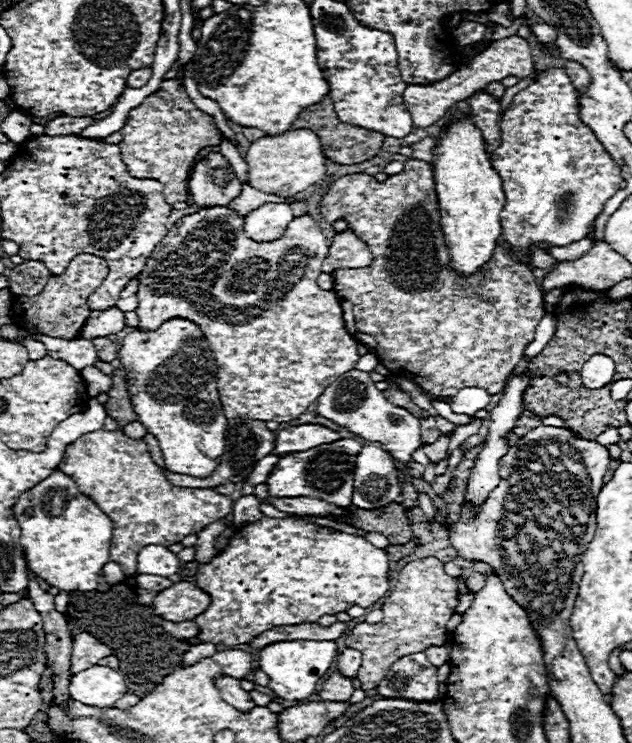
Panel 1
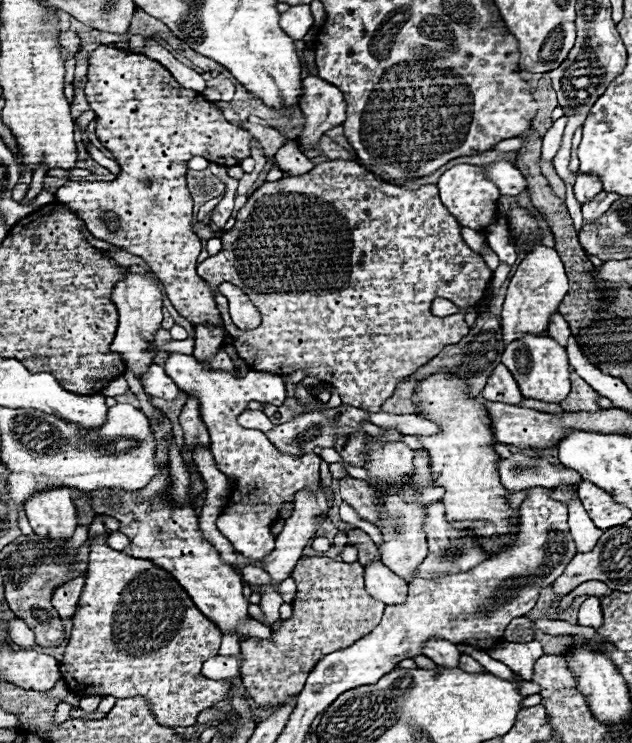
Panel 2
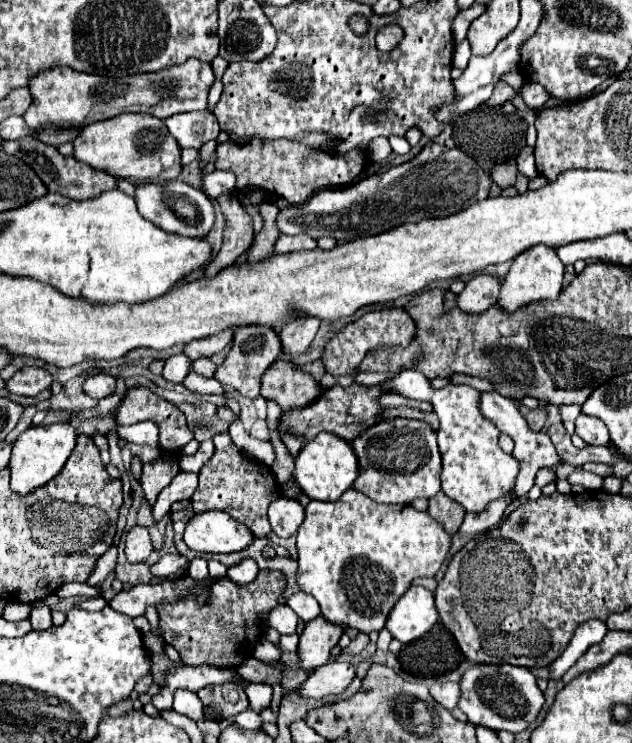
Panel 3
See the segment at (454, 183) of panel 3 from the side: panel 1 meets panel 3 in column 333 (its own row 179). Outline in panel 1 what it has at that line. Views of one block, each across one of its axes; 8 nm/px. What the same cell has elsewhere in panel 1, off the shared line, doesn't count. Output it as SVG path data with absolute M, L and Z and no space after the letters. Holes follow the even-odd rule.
M212 152L194 166L188 180L188 192L202 208L228 206L234 198L240 196L242 184L226 158L218 152Z

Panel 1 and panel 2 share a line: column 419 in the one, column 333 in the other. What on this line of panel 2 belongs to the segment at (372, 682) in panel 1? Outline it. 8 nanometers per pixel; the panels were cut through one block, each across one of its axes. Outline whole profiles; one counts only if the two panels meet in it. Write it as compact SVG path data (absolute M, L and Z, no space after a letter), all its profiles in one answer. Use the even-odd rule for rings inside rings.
M302 556L290 578L294 578L298 586L292 602L294 614L272 632L270 640L250 638L240 644L244 688L258 706L280 706L292 696L298 696L318 660L330 652L348 648L348 644L372 632L384 612L384 604L372 600L364 590L364 566L358 562L348 564L324 556Z

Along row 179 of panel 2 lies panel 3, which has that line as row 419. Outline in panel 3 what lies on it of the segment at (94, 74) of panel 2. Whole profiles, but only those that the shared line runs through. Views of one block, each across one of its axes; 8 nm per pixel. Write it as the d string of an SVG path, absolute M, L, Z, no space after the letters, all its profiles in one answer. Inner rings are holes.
M146 388L128 390L126 398L122 400L122 404L116 410L116 422L118 424L138 424L138 422L146 422L146 420L150 420L150 422L154 422L158 426L158 430L160 430L160 450L162 450L162 454L166 458L180 452L182 446L186 446L192 440L192 430L188 428L184 414L174 404L170 404L168 400L152 394Z

